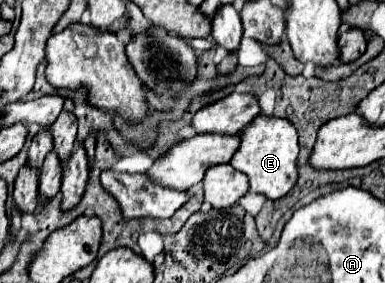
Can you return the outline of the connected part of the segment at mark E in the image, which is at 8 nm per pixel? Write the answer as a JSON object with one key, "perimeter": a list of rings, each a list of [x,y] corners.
{"perimeter":[[[257,116],[253,124],[241,134],[241,146],[231,160],[235,170],[241,170],[249,178],[249,190],[263,194],[269,200],[279,200],[289,194],[297,182],[297,156],[299,156],[299,134],[289,120]]]}

